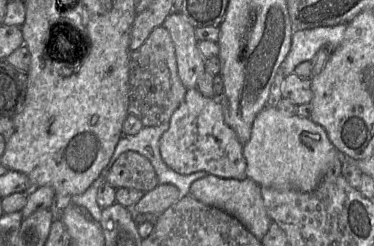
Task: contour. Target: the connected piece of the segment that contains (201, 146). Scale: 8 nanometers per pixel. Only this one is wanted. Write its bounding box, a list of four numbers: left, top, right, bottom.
[159,88,246,178]

